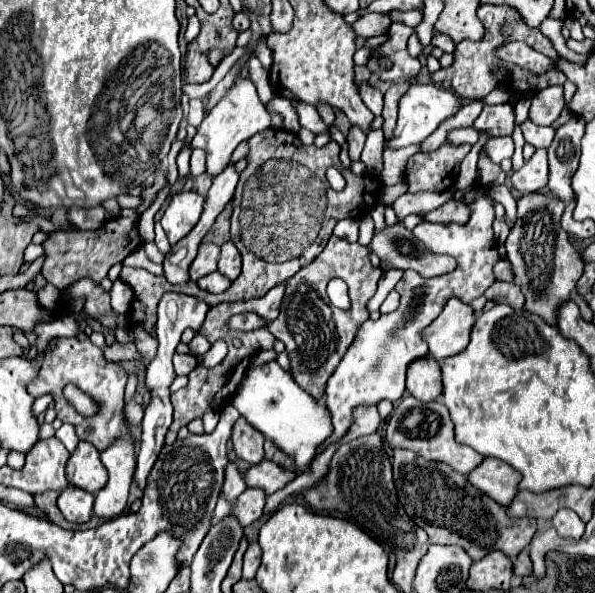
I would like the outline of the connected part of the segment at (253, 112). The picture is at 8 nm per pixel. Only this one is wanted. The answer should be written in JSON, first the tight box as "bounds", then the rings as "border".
{"bounds":[191,76,271,176],"border":[[[235,76],[231,88],[223,94],[223,98],[205,114],[203,122],[197,126],[197,134],[191,140],[191,148],[203,148],[207,152],[207,174],[217,176],[229,162],[231,152],[237,148],[239,142],[251,138],[259,130],[271,128],[269,112],[261,104],[257,96],[257,88],[251,78]]]}

